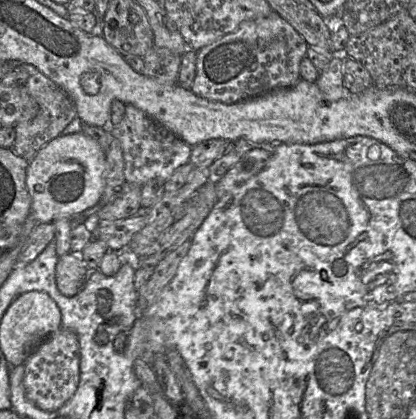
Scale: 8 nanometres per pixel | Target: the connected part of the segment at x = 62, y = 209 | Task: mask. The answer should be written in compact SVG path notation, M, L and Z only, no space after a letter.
M85 133L59 135L45 144L29 161L26 185L30 194L30 213L37 223L73 218L97 205L103 189L106 153Z

